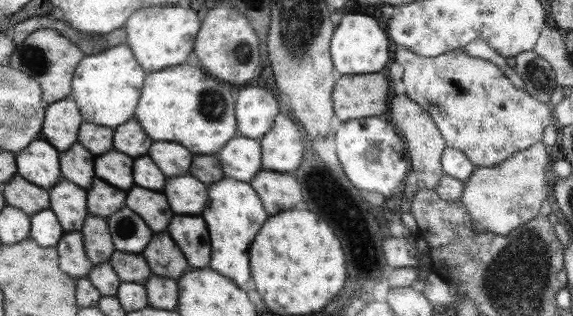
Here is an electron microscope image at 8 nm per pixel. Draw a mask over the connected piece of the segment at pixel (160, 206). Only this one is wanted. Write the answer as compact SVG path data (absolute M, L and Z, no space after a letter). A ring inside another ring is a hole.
M133 187L126 194L124 207L133 210L133 213L141 213L141 217L149 221L149 229L154 234L166 231L175 214L162 193Z

